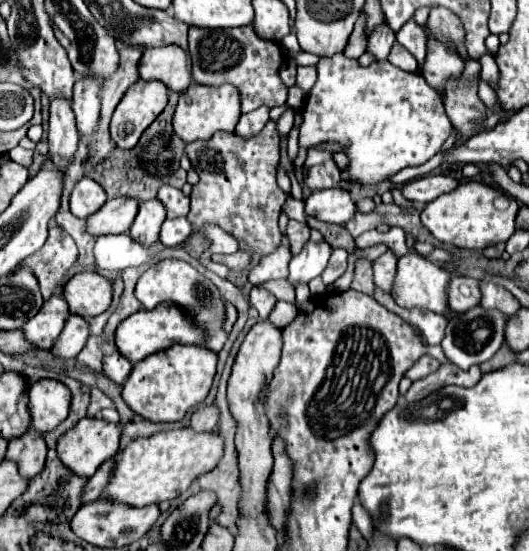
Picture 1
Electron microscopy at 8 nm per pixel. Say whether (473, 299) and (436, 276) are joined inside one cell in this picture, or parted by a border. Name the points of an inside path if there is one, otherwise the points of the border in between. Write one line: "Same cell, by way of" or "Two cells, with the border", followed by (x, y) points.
Two cells, with the border (449, 310), (447, 304), (446, 291), (448, 290), (448, 283), (454, 275)

